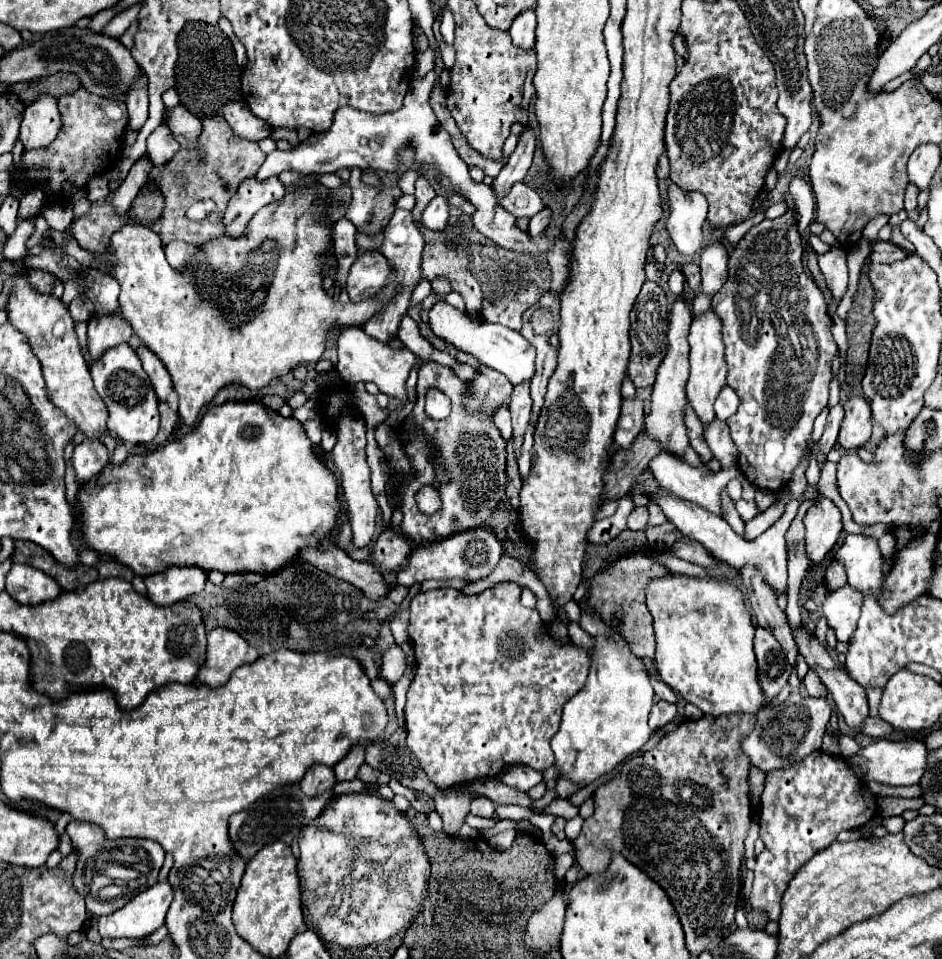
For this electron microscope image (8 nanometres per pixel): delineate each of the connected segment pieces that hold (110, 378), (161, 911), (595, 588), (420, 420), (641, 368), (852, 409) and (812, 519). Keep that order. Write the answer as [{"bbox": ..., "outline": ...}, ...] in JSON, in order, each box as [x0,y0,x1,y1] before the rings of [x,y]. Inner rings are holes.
[{"bbox":[90,342,160,444],"outline":[[[126,342],[108,348],[90,366],[90,374],[94,378],[94,388],[98,396],[104,400],[108,410],[106,426],[114,430],[124,442],[132,442],[132,444],[152,442],[160,424],[158,396],[150,384],[148,374],[142,368],[142,362],[138,360],[136,350]]]},{"bbox":[98,880,174,938],"outline":[[[168,880],[156,882],[138,896],[134,896],[124,908],[100,916],[98,928],[102,938],[140,938],[148,936],[164,924],[166,912],[174,900],[174,890]]]},{"bbox":[588,552,668,660],"outline":[[[636,552],[632,556],[620,558],[616,560],[616,564],[594,576],[592,580],[592,592],[590,592],[590,600],[588,606],[594,608],[594,612],[598,612],[602,616],[602,620],[618,620],[620,622],[620,630],[626,636],[626,640],[632,646],[632,652],[638,658],[650,658],[654,660],[654,648],[656,648],[656,640],[654,640],[654,628],[652,628],[652,616],[646,608],[646,584],[650,578],[658,578],[668,574],[668,570],[654,562],[650,552]]]},{"bbox":[398,364,506,544],"outline":[[[424,364],[418,372],[418,402],[412,410],[412,414],[398,426],[398,434],[402,438],[402,444],[404,444],[404,450],[408,452],[410,460],[412,460],[412,468],[414,468],[414,474],[410,478],[406,478],[402,484],[400,484],[400,492],[398,492],[398,504],[402,508],[402,514],[404,514],[404,520],[400,524],[400,532],[410,538],[412,542],[416,544],[424,544],[424,542],[434,542],[434,540],[440,540],[440,538],[446,538],[454,532],[464,532],[464,530],[470,530],[470,528],[476,528],[476,526],[482,526],[484,524],[484,518],[488,518],[494,510],[494,506],[500,502],[500,498],[504,496],[504,490],[506,490],[506,442],[502,440],[494,420],[486,414],[480,414],[480,412],[474,412],[470,408],[464,406],[464,400],[466,400],[466,394],[468,394],[468,388],[466,388],[466,382],[460,380],[450,368],[446,366],[438,366],[438,364]],[[428,388],[438,388],[440,392],[444,392],[450,402],[452,402],[452,414],[444,420],[432,420],[426,416],[424,412],[424,396],[428,392]],[[430,448],[440,448],[442,456],[446,456],[446,460],[450,460],[450,468],[454,468],[454,480],[450,484],[446,484],[446,488],[438,488],[438,480],[434,480],[434,474],[430,472],[430,460],[426,460],[426,452]],[[424,486],[432,486],[440,492],[440,500],[442,500],[442,508],[436,512],[436,514],[424,514],[418,510],[416,506],[416,492]]]},{"bbox":[628,281,668,388],"outline":[[[645,281],[638,295],[634,312],[630,314],[630,342],[632,342],[632,352],[628,360],[628,378],[634,382],[636,388],[648,388],[654,384],[656,368],[664,360],[668,340],[666,340],[666,330],[668,330],[668,302],[662,292],[662,288],[653,281]]]},{"bbox":[838,396,872,450],"outline":[[[854,396],[844,404],[844,420],[840,424],[838,444],[846,450],[856,450],[864,446],[872,432],[870,404],[868,400]]]},{"bbox":[804,496,840,564],"outline":[[[818,496],[804,516],[806,526],[806,552],[814,564],[822,564],[826,554],[834,548],[840,532],[840,510],[832,500]]]}]

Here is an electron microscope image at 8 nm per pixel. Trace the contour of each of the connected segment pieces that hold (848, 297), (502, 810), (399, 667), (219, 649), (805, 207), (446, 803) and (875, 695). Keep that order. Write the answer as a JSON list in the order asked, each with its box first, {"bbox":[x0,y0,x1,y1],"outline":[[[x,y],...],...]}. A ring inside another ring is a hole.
[{"bbox":[836,238,871,318],"outline":[[[861,238],[855,247],[850,250],[847,256],[847,264],[849,270],[849,282],[848,289],[844,298],[842,298],[842,304],[838,304],[838,310],[836,314],[840,318],[846,318],[846,312],[852,307],[852,298],[856,293],[858,287],[859,277],[861,275],[861,269],[869,258],[871,253],[871,244]]]},{"bbox":[494,804,532,820],"outline":[[[494,804],[496,806],[496,814],[500,818],[512,818],[512,820],[522,820],[522,818],[530,818],[532,812],[530,810],[524,810],[522,806],[500,806],[500,804]]]},{"bbox":[382,644,406,682],"outline":[[[398,644],[388,648],[382,656],[382,674],[388,682],[398,682],[406,670],[406,656]]]},{"bbox":[194,628,258,688],"outline":[[[214,628],[208,632],[208,648],[206,662],[202,664],[194,684],[218,688],[226,684],[230,674],[244,664],[252,664],[258,660],[258,652],[236,632],[226,628]]]},{"bbox":[790,176,816,232],"outline":[[[794,176],[790,182],[790,196],[798,212],[798,228],[800,232],[804,232],[814,220],[814,208],[816,208],[814,190],[808,180],[804,180],[802,176]]]},{"bbox":[436,792,470,836],"outline":[[[450,792],[446,796],[436,796],[436,812],[444,820],[444,832],[454,836],[458,828],[464,824],[466,814],[470,812],[470,796],[462,796],[462,792]]]},{"bbox":[866,688,882,716],"outline":[[[870,688],[866,690],[868,694],[868,704],[870,704],[870,716],[878,716],[878,704],[880,704],[880,696],[882,696],[882,688]]]}]

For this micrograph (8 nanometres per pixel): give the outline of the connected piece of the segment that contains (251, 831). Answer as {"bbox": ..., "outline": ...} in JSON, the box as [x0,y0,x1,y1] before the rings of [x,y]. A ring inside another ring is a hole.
{"bbox":[228,778,368,860],"outline":[[[358,778],[350,780],[350,782],[336,782],[332,792],[324,792],[324,794],[316,794],[316,796],[308,796],[302,792],[300,784],[286,784],[286,786],[278,786],[274,792],[258,798],[254,804],[250,804],[248,808],[236,812],[234,816],[230,816],[228,820],[228,838],[232,842],[232,848],[244,858],[250,860],[262,846],[270,844],[270,842],[284,842],[284,844],[292,844],[298,834],[302,832],[302,828],[306,828],[306,824],[310,824],[310,820],[314,820],[314,816],[318,816],[318,812],[322,812],[324,804],[336,796],[336,794],[346,794],[346,792],[364,792],[368,790],[366,784]]]}

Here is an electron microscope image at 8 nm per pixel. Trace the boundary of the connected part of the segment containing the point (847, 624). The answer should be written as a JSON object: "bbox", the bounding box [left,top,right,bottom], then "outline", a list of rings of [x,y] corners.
{"bbox":[822,584,862,642],"outline":[[[850,584],[828,594],[826,602],[822,604],[822,614],[828,620],[828,626],[834,630],[838,642],[848,642],[854,634],[860,608],[862,594],[856,588],[850,588]]]}

